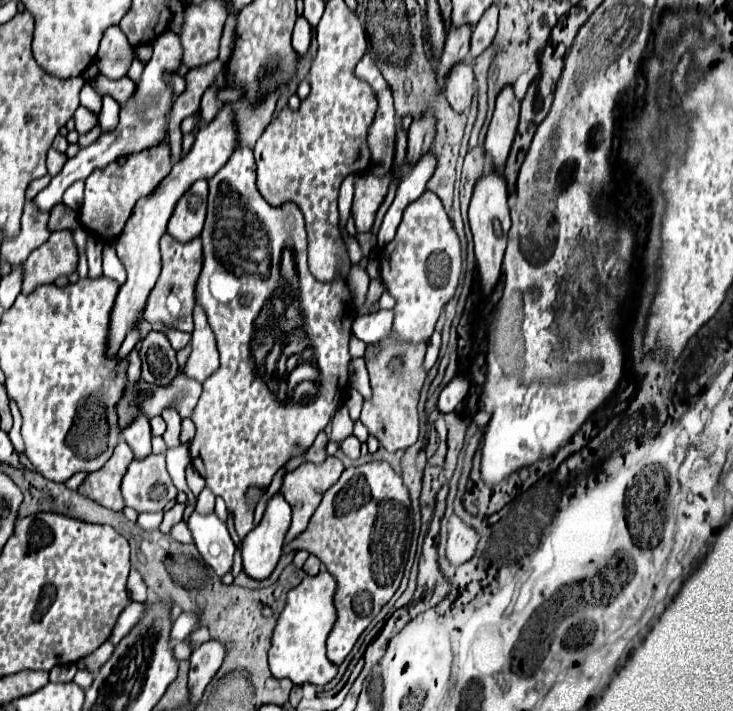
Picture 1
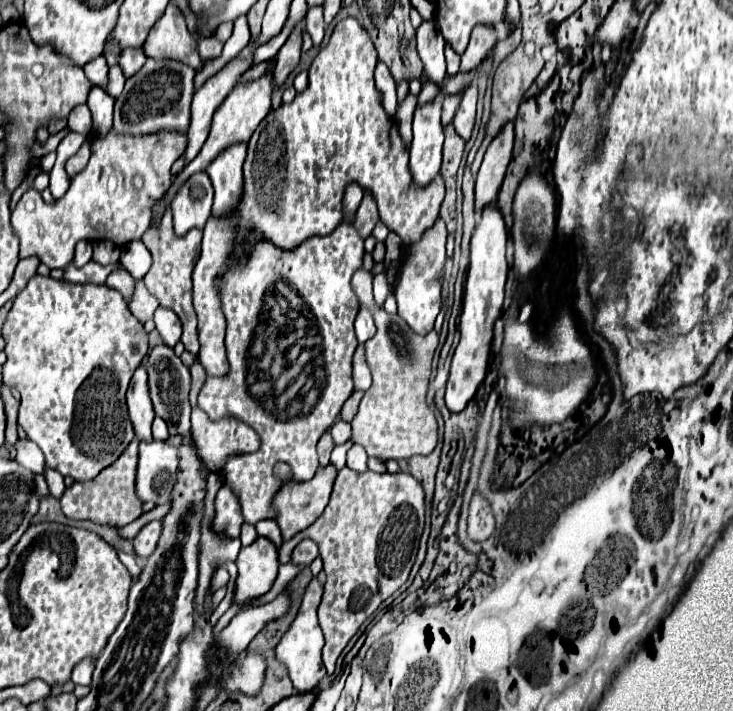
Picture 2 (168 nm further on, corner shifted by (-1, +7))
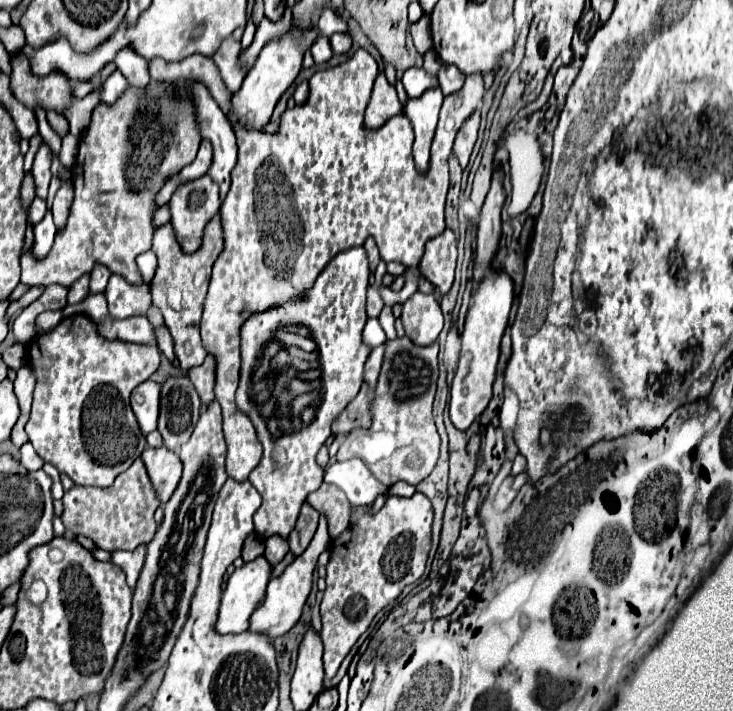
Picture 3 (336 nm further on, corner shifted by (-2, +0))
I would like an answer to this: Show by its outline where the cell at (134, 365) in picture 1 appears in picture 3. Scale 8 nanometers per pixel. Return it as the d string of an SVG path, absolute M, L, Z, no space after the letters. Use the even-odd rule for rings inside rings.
M147 380L145 384L139 384L131 394L131 408L133 408L133 412L139 420L141 432L145 436L157 428L159 398L161 398L161 386L153 380Z

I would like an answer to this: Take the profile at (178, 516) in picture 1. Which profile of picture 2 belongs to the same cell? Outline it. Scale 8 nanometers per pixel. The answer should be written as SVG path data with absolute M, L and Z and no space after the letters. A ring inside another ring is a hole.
M150 521L146 527L142 527L142 531L134 537L134 549L140 557L150 557L152 551L158 545L158 539L162 535L162 521Z

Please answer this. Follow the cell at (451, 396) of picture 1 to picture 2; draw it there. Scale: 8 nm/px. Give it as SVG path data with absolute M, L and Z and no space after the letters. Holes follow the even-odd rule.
M496 203L486 205L480 213L480 221L472 233L470 241L470 269L466 277L466 291L464 291L464 305L460 315L460 343L456 347L450 379L446 385L446 407L450 411L460 411L468 401L474 397L478 385L486 377L486 365L488 365L488 353L492 343L492 327L496 317L500 315L502 303L504 303L504 287L508 277L508 263L506 263L506 223L496 207Z

